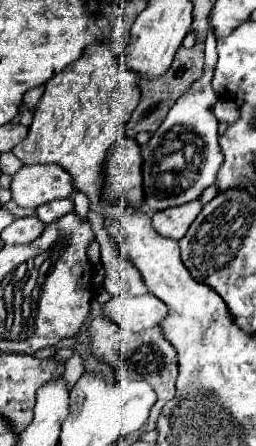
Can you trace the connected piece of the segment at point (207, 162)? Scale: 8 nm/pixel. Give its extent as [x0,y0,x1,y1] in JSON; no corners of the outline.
[141,16,223,211]

